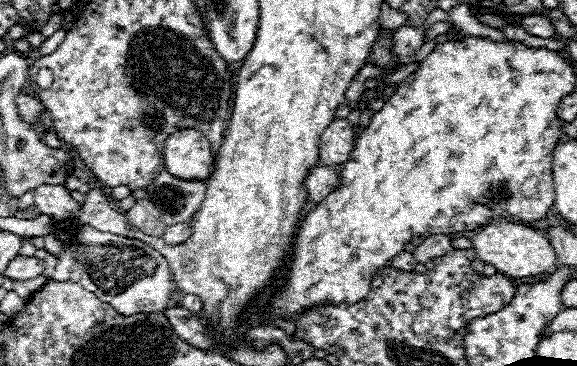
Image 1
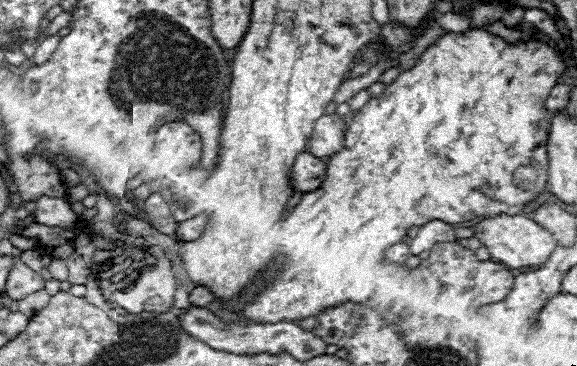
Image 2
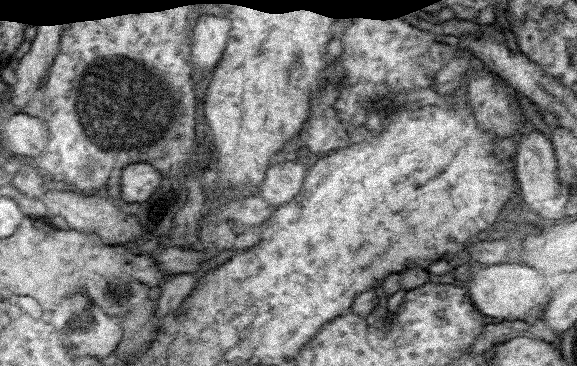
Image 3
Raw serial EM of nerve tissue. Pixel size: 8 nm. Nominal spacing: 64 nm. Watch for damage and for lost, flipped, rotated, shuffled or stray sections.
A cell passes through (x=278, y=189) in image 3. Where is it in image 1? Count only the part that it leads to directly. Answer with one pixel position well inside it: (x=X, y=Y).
(x=337, y=144)

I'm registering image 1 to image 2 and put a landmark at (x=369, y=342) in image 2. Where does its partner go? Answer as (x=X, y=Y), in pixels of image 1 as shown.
(x=361, y=348)

